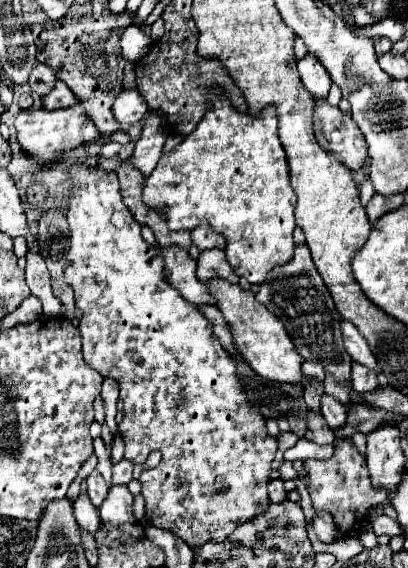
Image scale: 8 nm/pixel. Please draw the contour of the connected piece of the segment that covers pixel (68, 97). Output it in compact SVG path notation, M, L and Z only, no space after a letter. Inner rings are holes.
M56 81L54 89L42 97L42 107L52 111L52 109L66 109L66 107L72 107L76 105L78 99L74 97L74 93L66 87L66 83L62 81Z

